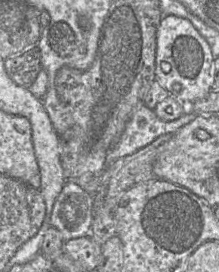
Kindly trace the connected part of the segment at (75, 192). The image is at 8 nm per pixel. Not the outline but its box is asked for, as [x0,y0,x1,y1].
[50,181,93,242]

